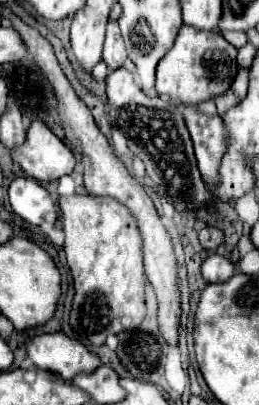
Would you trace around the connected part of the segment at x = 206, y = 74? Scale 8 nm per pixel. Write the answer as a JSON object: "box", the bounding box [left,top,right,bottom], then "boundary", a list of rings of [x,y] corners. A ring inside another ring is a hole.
{"box":[157,26,237,106],"boundary":[[[181,26],[173,48],[157,64],[157,92],[169,94],[189,106],[197,106],[203,100],[215,98],[225,92],[237,74],[237,48],[231,46],[219,32],[193,30],[193,26]]]}

